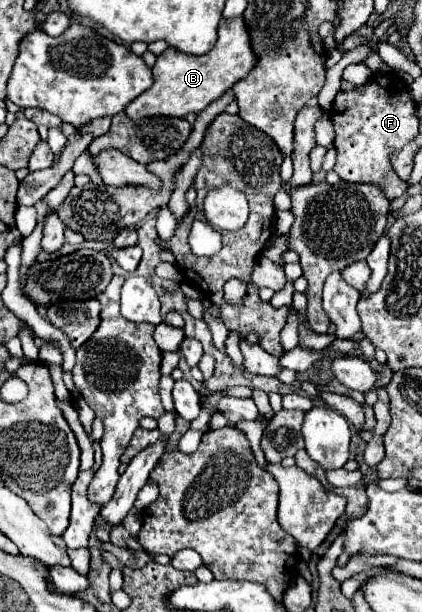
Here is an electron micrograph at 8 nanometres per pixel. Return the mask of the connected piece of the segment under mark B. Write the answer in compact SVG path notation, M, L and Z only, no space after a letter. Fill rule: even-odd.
M237 16L231 20L223 18L219 22L219 38L211 52L203 56L191 56L169 46L163 54L159 54L153 66L153 72L155 72L153 86L145 90L141 96L137 96L133 102L129 102L125 112L131 120L141 120L147 116L185 118L189 112L199 114L213 100L217 100L221 94L233 88L235 82L245 78L249 70L255 66L255 62L257 62L257 56L251 48L251 38L243 16Z

